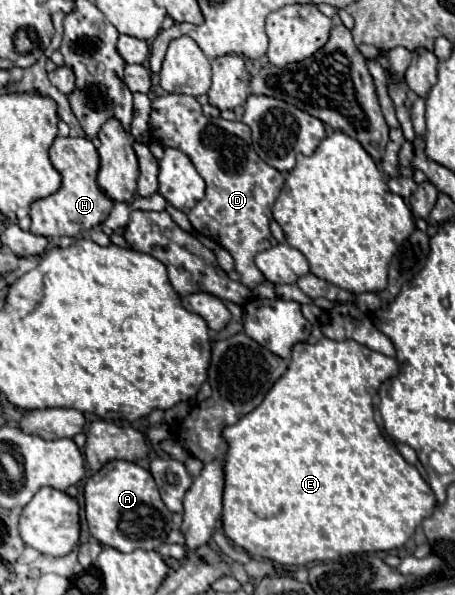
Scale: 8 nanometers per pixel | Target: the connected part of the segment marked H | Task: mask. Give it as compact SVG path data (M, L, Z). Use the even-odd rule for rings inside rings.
M56 137L50 147L50 161L62 175L62 185L56 193L36 199L30 205L30 231L44 237L76 237L78 233L100 225L110 215L114 203L96 185L100 157L92 141L86 137Z

